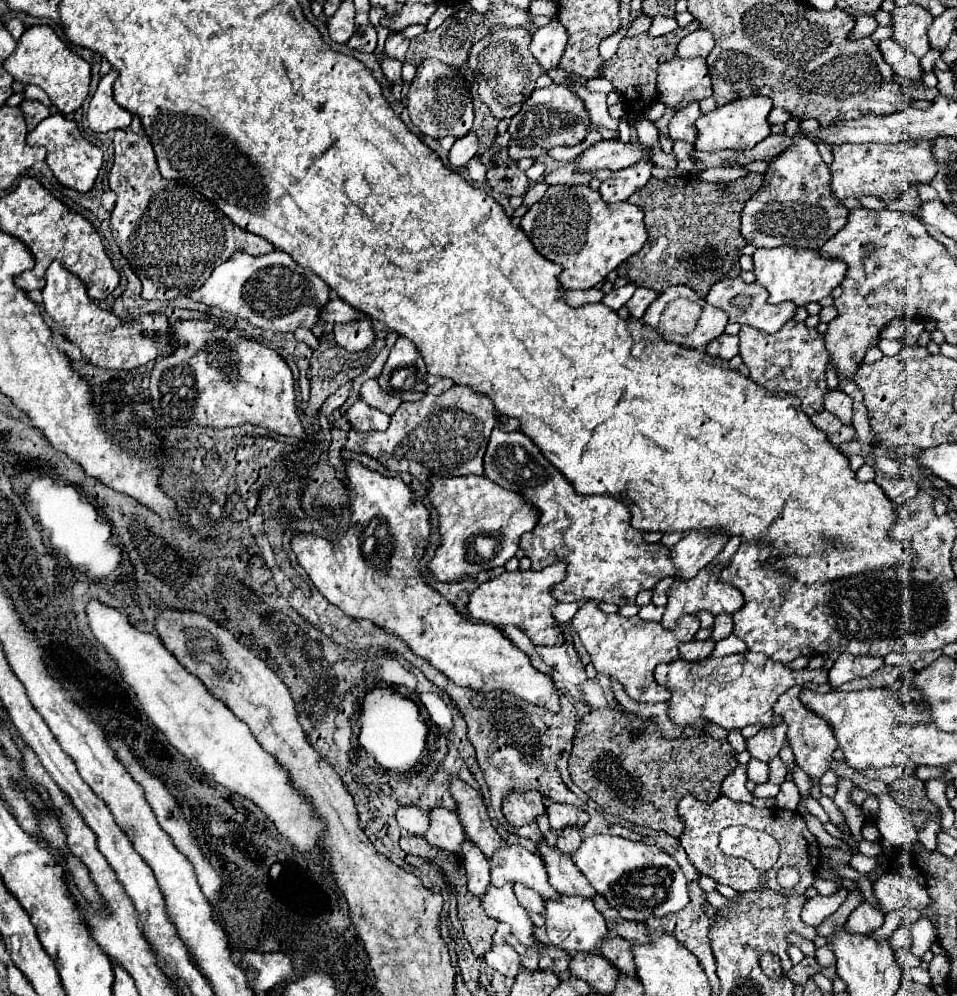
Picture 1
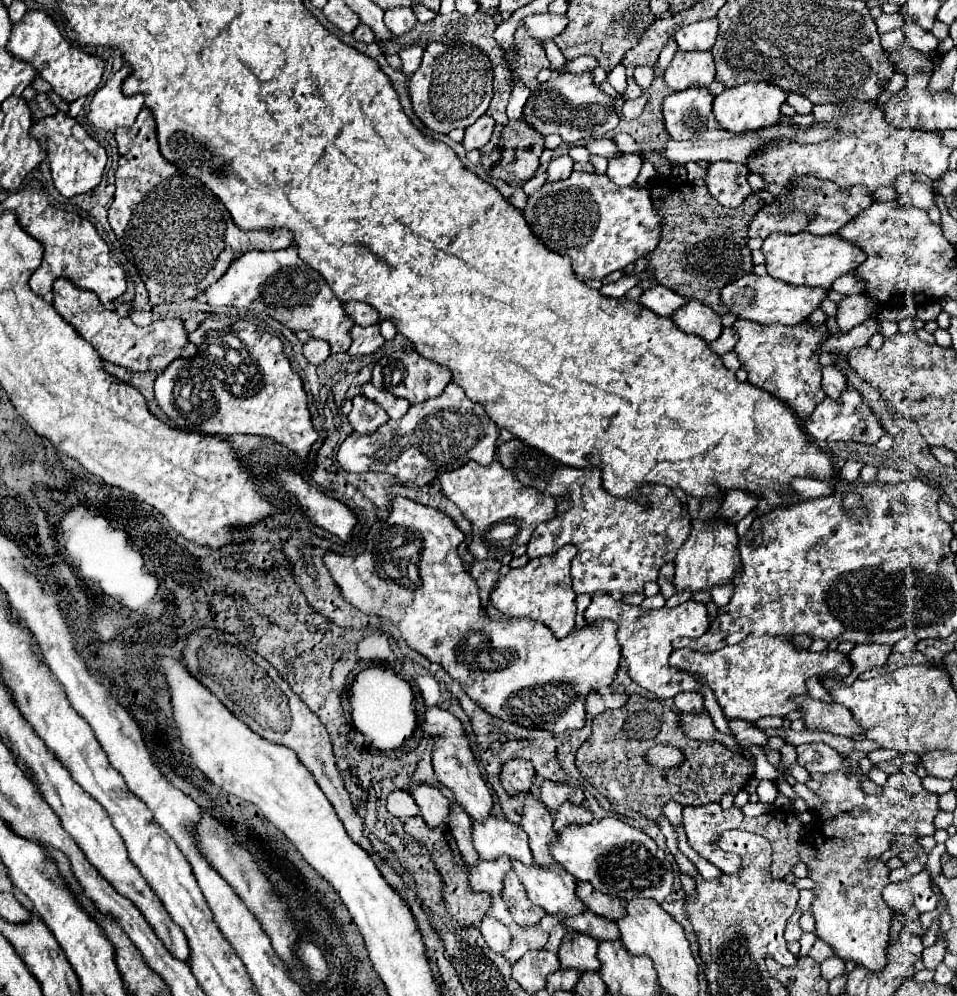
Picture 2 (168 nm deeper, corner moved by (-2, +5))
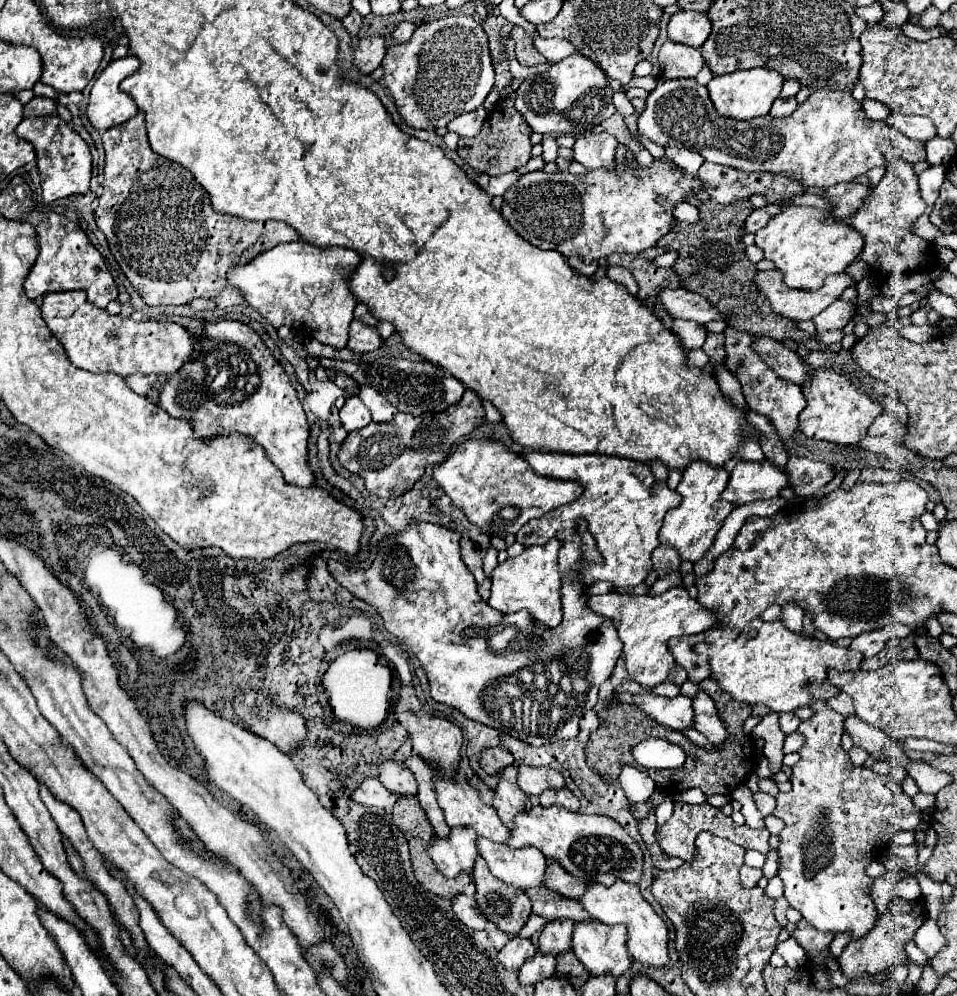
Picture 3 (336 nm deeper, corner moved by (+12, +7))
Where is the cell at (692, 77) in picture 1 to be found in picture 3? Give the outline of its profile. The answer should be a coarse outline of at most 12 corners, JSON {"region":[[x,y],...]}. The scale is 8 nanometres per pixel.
{"region":[[666,41],[660,77],[688,79],[704,67],[698,49]]}

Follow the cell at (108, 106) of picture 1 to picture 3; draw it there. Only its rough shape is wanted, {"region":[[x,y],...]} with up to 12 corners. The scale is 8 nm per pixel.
{"region":[[134,55],[112,61],[92,85],[86,115],[106,131],[138,111],[120,81],[140,67]]}

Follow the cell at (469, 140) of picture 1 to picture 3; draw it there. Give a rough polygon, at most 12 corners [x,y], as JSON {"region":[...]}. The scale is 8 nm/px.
{"region":[[484,107],[462,113],[448,123],[448,131],[474,137],[486,119]]}

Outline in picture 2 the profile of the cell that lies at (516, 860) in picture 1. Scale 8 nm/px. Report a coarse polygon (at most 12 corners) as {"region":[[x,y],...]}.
{"region":[[504,817],[472,821],[484,859],[508,855],[534,863],[528,835]]}

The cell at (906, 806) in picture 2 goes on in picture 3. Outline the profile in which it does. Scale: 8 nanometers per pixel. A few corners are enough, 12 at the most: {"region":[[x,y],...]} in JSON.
{"region":[[824,701],[778,793],[784,897],[822,933],[876,919],[866,867],[922,811],[840,747]]}

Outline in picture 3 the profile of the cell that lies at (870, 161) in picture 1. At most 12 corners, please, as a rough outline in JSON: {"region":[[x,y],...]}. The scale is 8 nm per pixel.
{"region":[[662,81],[638,131],[738,171],[850,183],[926,147],[820,89],[788,117],[720,117]]}

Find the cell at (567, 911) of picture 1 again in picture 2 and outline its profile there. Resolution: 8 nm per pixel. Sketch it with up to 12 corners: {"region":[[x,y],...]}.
{"region":[[562,867],[512,869],[530,901],[556,917],[586,911],[576,879]]}

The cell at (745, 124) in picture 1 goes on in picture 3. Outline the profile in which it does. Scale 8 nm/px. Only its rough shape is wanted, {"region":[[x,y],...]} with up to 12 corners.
{"region":[[754,67],[714,77],[718,115],[766,115],[782,91],[780,73]]}

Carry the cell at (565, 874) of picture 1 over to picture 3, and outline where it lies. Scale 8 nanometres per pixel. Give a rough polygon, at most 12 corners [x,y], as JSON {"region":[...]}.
{"region":[[500,779],[492,801],[502,823],[512,829],[514,817],[528,807],[516,783]]}

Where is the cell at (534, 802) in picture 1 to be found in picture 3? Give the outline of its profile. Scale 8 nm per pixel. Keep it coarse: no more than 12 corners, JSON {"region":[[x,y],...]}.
{"region":[[492,747],[480,753],[480,767],[488,775],[514,765],[508,749]]}

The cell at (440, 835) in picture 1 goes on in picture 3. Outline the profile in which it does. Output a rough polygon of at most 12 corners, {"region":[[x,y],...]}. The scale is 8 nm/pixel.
{"region":[[394,761],[380,765],[378,779],[388,791],[416,795],[412,771]]}

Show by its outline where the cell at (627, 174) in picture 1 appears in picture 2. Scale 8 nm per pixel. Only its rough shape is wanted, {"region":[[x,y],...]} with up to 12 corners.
{"region":[[638,155],[608,159],[606,175],[616,185],[628,187],[642,167]]}

